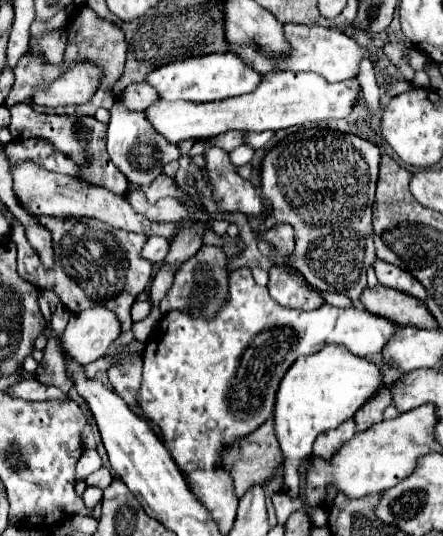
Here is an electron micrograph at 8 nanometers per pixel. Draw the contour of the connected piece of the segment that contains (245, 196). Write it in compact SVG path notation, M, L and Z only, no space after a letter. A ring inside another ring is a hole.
M209 148L205 152L205 160L211 176L213 198L221 210L253 216L265 210L263 200L259 198L259 190L237 174L227 152L223 152L221 148Z

